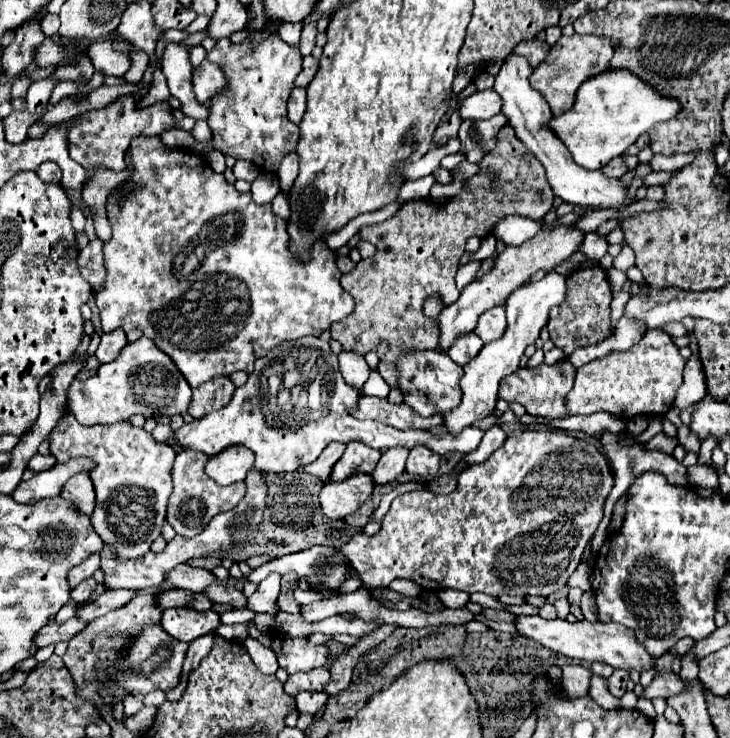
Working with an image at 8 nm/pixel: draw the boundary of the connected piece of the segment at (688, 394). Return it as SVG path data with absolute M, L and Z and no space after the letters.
M692 354L686 360L686 368L684 368L684 384L678 390L676 396L676 408L688 408L692 404L696 404L698 400L702 400L706 396L706 382L704 382L704 372L702 372L702 362L698 358L698 354Z

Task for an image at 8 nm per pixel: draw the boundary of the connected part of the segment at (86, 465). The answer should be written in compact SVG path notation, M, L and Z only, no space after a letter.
M72 458L66 464L56 464L50 470L36 472L30 480L22 480L20 486L16 488L16 492L12 492L12 498L16 498L16 502L20 502L20 504L34 504L44 498L60 496L64 482L72 474L78 474L78 472L88 474L90 468L92 468L92 464L88 462L88 458Z

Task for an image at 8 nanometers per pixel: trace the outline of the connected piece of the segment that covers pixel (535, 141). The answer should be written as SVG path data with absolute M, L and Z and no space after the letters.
M510 54L498 76L496 76L496 86L494 90L500 94L504 106L502 106L502 114L506 114L510 118L510 126L514 128L516 136L536 154L536 158L544 164L546 168L546 178L554 190L556 196L560 196L564 202L570 204L578 204L578 206L590 206L594 210L616 210L622 212L624 208L628 208L632 202L636 202L636 198L628 196L628 188L622 180L618 178L606 178L602 170L594 170L588 172L582 166L576 166L576 162L572 160L568 148L546 128L546 122L552 118L550 106L548 102L540 96L540 92L536 92L528 78L532 74L532 68L528 66L528 62L524 62L524 58Z

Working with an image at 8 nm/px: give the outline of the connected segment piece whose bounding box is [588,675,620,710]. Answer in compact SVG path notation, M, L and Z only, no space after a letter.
M596 675L592 676L588 696L590 696L598 706L602 706L604 710L618 710L618 708L620 708L620 700L618 698L612 698L612 696L608 694L608 686L606 686L606 680L604 680L604 678L598 678Z

